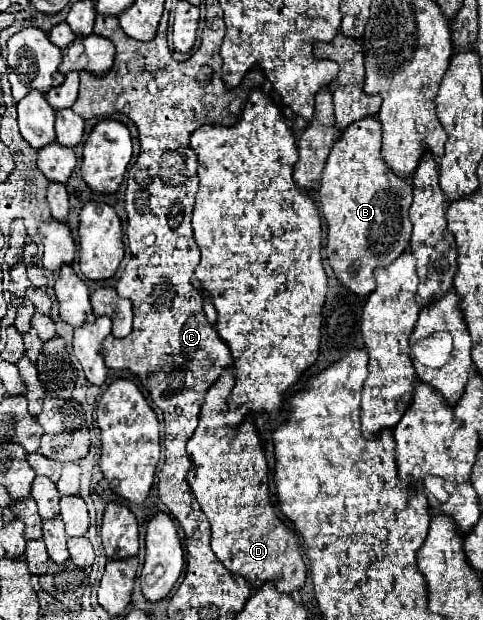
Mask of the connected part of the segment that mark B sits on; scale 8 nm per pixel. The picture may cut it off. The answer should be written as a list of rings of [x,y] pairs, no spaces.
[[[362,118],[348,126],[340,140],[334,144],[326,168],[322,172],[320,180],[320,214],[326,220],[326,258],[332,266],[338,282],[348,288],[350,292],[364,296],[372,294],[376,290],[374,282],[374,270],[376,268],[388,268],[400,254],[404,254],[410,246],[410,232],[412,224],[408,220],[408,208],[412,204],[412,186],[408,180],[398,178],[380,156],[380,134],[382,126],[378,118]]]

